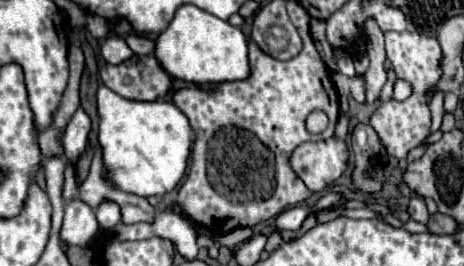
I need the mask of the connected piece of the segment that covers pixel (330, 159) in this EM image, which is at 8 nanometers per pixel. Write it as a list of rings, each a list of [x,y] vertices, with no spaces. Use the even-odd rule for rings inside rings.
[[[338,137],[316,143],[302,143],[294,149],[290,165],[294,173],[306,183],[306,187],[312,193],[318,193],[346,171],[348,147]]]

